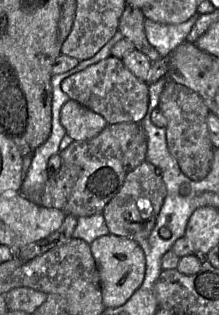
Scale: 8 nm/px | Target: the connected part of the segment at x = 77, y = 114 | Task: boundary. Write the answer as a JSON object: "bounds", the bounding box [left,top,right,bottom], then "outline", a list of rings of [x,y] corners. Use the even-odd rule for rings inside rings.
{"bounds":[60,99,108,141],"outline":[[[70,99],[60,112],[60,122],[73,141],[89,140],[108,124],[100,114]]]}

